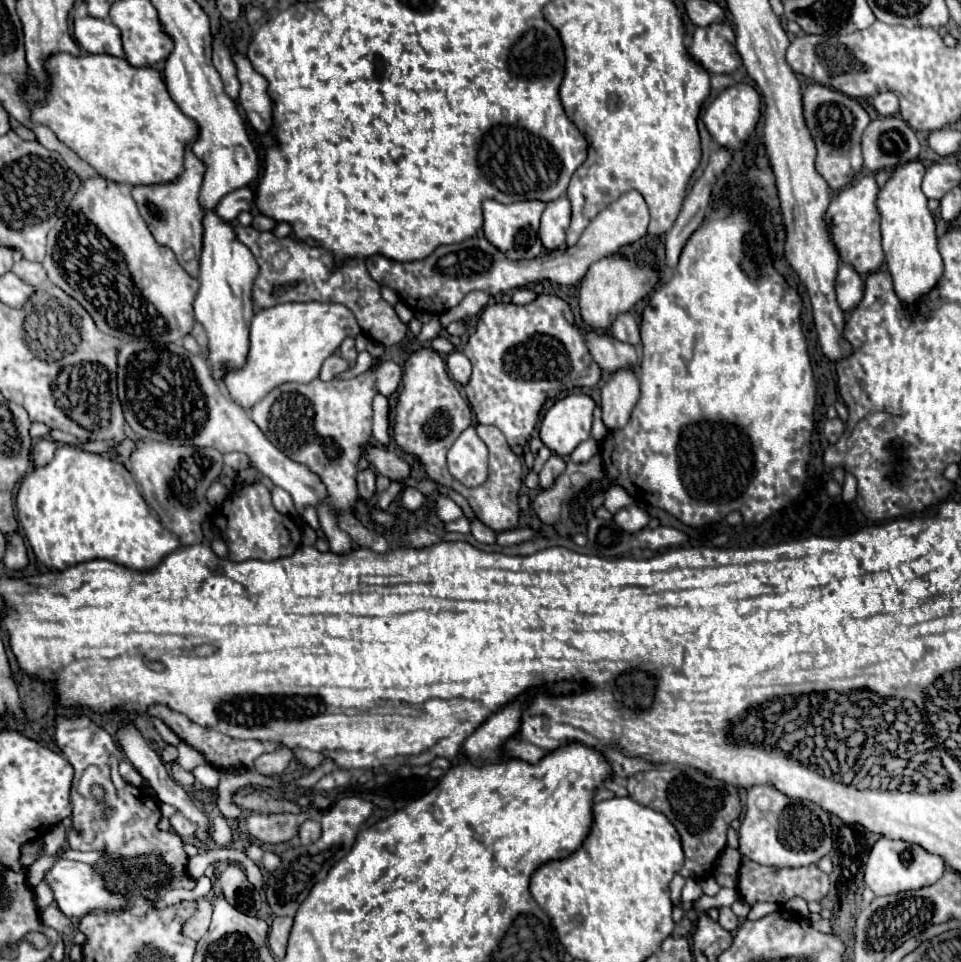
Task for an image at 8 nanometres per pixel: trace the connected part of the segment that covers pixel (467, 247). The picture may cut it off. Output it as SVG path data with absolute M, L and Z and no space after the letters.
M630 190L622 194L618 200L614 200L610 206L606 206L602 212L598 212L598 216L588 224L576 246L552 250L542 258L514 262L508 260L506 254L492 246L484 236L474 236L464 240L462 244L438 246L428 258L416 262L394 262L376 254L366 258L366 268L380 286L392 288L412 312L440 316L442 312L456 308L472 290L482 290L490 296L496 296L512 288L528 286L536 280L550 280L556 284L572 286L582 280L586 268L592 262L616 254L624 246L630 246L638 242L642 236L646 236L648 224L650 210L644 196L636 190Z

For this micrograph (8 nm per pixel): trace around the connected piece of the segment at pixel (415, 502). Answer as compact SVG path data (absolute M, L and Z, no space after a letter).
M404 488L402 494L400 494L400 500L402 500L402 506L410 512L416 512L420 506L422 506L422 500L424 496L416 490L416 488Z

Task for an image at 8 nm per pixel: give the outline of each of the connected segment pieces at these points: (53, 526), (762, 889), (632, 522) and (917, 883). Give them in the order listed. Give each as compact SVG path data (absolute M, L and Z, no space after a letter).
M60 446L50 464L36 468L22 480L16 494L16 510L18 522L24 528L38 562L48 570L66 570L68 566L80 564L82 560L104 558L142 572L156 568L166 554L180 546L180 540L150 514L150 508L138 492L132 474L122 462L110 456L88 454L72 446Z
M742 860L740 870L738 870L738 890L744 902L754 906L756 902L778 902L786 904L794 896L804 898L806 902L820 902L828 894L830 882L828 876L818 870L814 864L802 866L802 868L772 868L772 866L762 866L752 860Z
M626 506L622 508L616 516L614 516L614 522L626 532L626 534L636 534L640 532L642 528L646 528L648 524L648 514L644 510L640 510L638 506Z
M880 838L868 854L868 862L866 862L866 870L864 870L864 882L868 888L872 888L872 892L876 896L886 896L886 894L894 894L894 892L930 886L930 884L938 882L942 878L942 874L944 874L944 860L938 854L928 852L918 844L910 846L902 840Z

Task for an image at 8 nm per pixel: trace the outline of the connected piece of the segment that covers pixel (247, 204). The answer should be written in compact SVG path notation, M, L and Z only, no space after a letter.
M238 188L230 194L226 194L214 208L214 212L226 220L232 222L242 210L250 210L252 208L252 200L254 200L254 192L250 188Z

